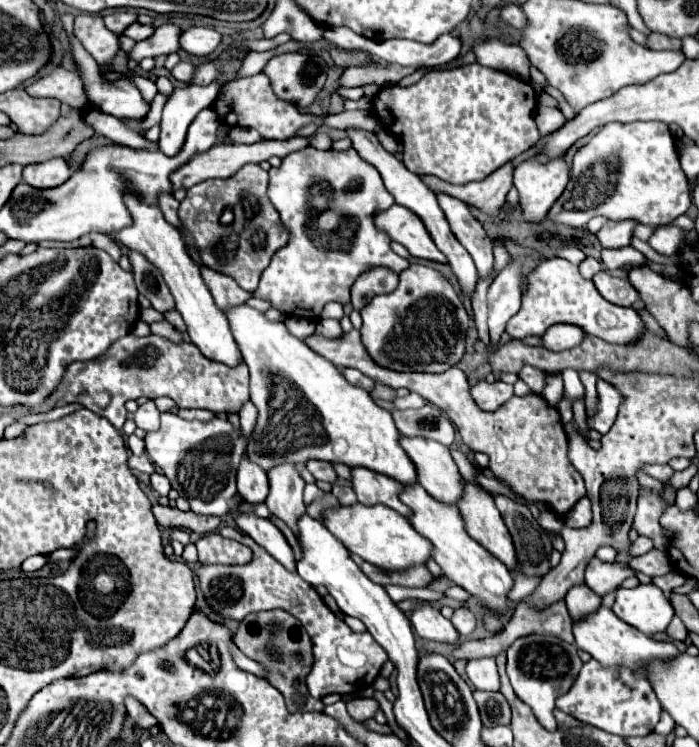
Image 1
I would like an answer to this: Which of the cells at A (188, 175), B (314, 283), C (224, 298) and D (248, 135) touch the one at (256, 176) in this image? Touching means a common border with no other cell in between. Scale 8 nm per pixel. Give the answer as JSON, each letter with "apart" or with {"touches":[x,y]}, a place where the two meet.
{"A":{"touches":[222,177]},"B":{"touches":[281,224]},"C":{"touches":[220,272]},"D":"apart"}

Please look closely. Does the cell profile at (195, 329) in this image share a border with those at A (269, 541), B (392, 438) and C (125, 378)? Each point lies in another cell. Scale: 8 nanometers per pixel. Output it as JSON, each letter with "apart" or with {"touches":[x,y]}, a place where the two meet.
{"A":"apart","B":{"touches":[233,336]},"C":{"touches":[213,359]}}

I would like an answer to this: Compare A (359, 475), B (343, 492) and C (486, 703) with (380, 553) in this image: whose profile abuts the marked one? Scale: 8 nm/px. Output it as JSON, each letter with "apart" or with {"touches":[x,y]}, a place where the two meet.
{"A":{"touches":[387,506]},"B":{"touches":[348,505]},"C":"apart"}

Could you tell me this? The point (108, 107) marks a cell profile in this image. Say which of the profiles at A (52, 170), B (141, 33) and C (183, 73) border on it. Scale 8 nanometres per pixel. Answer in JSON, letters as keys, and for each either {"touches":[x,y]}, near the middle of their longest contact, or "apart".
{"A":"apart","B":"apart","C":"apart"}

